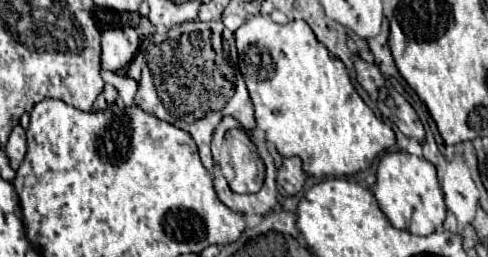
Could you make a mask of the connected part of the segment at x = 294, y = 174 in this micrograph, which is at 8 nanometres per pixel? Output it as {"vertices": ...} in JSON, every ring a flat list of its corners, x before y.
{"vertices":[[289,157,283,159,283,165,279,167,277,175,277,191,283,197,293,197,301,193,305,183,305,173,301,169,301,159,299,157]]}

